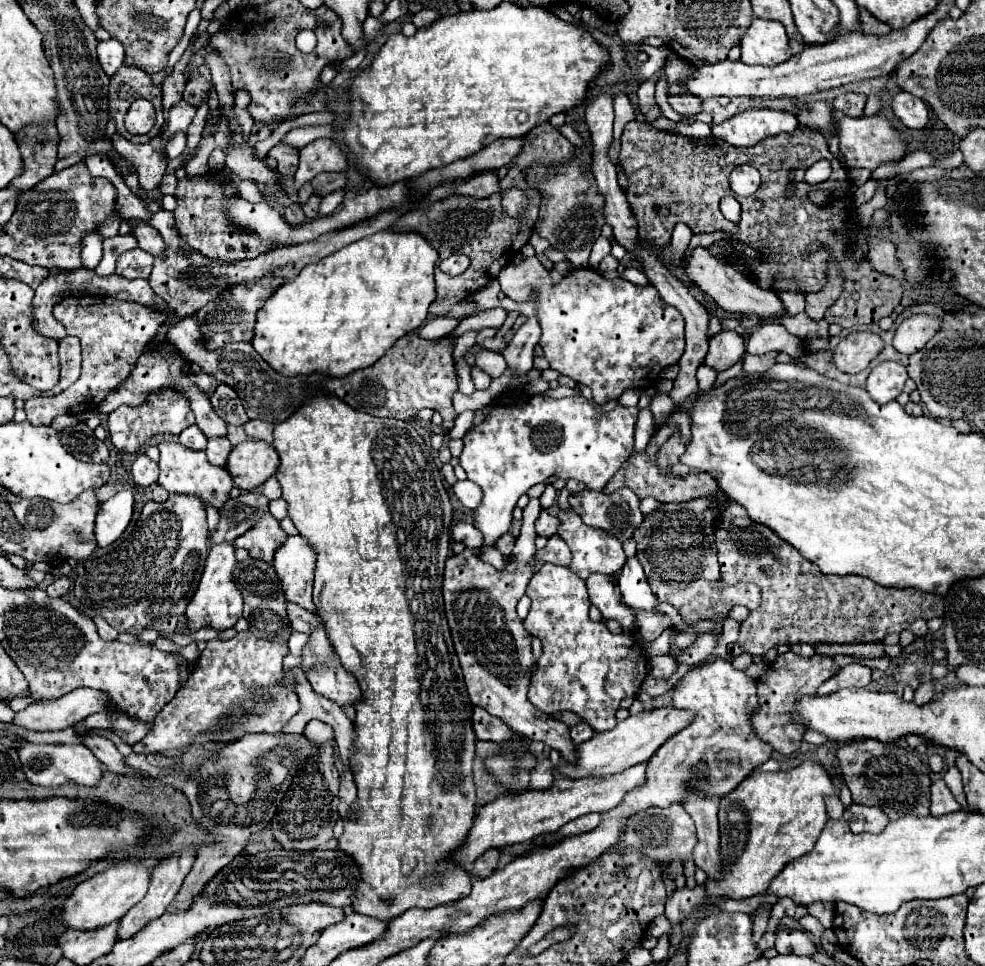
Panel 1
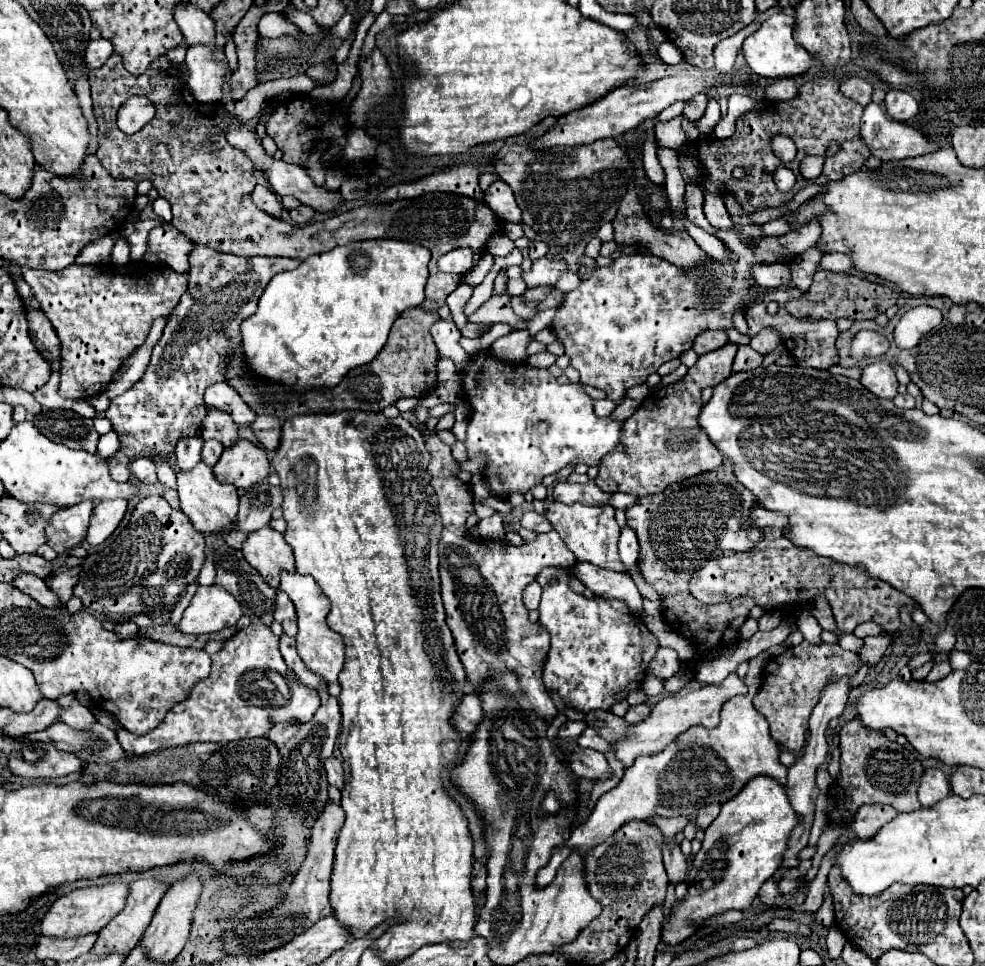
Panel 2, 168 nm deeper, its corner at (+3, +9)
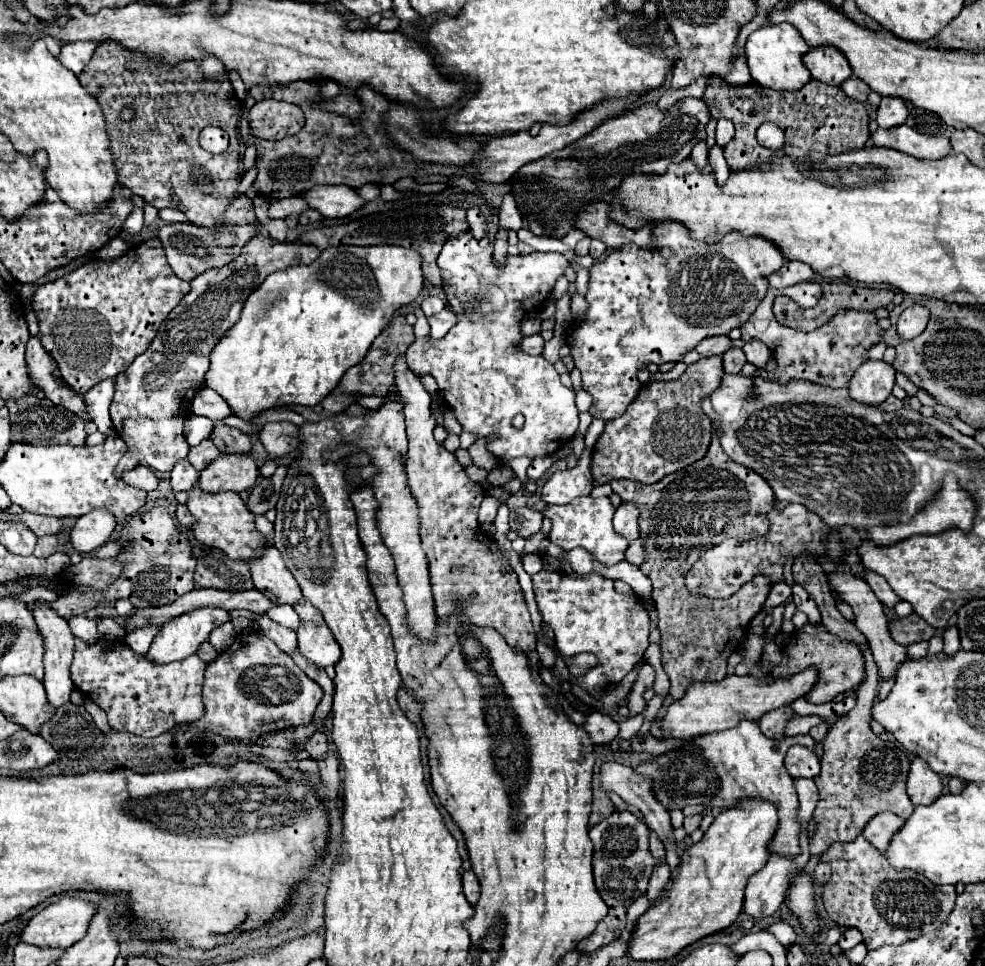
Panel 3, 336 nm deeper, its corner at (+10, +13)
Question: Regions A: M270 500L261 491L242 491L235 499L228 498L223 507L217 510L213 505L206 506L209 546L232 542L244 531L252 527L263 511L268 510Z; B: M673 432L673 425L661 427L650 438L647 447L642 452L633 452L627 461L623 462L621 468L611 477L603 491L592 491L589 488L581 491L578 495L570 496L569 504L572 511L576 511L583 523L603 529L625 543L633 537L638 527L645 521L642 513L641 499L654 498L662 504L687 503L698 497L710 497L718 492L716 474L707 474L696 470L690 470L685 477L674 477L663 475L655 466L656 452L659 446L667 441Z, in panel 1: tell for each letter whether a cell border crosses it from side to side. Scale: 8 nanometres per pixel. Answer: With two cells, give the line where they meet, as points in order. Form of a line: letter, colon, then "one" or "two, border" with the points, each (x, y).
A: two, border (219, 510), (218, 523), (209, 537)
B: two, border (602, 491), (610, 493), (621, 486), (627, 486), (640, 499)

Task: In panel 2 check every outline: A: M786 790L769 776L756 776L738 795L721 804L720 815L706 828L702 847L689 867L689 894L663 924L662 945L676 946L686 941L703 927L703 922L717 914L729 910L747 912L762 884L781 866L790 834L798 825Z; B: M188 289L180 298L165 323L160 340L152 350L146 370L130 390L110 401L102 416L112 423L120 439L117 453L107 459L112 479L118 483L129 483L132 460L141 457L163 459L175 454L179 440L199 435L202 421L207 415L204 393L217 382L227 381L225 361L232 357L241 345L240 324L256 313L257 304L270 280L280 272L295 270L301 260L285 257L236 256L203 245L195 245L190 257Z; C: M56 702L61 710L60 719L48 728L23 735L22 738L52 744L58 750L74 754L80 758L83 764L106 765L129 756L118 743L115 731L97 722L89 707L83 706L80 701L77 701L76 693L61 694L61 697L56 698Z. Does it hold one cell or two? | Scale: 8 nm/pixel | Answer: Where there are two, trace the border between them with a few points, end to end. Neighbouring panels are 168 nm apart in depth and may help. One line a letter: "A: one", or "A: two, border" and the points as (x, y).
A: one
B: one
C: two, border (59, 720), (79, 729), (86, 729), (96, 722)

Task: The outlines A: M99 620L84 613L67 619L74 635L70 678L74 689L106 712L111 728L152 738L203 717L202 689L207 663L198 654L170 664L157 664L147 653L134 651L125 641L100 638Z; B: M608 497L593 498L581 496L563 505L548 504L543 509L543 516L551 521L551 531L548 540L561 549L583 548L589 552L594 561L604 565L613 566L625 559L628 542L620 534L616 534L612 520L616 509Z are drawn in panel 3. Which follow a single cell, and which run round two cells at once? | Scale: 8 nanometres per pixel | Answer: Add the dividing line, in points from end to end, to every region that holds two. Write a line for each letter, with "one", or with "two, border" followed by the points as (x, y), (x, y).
A: two, border (74, 637), (80, 637), (88, 642), (93, 642), (99, 637)
B: one

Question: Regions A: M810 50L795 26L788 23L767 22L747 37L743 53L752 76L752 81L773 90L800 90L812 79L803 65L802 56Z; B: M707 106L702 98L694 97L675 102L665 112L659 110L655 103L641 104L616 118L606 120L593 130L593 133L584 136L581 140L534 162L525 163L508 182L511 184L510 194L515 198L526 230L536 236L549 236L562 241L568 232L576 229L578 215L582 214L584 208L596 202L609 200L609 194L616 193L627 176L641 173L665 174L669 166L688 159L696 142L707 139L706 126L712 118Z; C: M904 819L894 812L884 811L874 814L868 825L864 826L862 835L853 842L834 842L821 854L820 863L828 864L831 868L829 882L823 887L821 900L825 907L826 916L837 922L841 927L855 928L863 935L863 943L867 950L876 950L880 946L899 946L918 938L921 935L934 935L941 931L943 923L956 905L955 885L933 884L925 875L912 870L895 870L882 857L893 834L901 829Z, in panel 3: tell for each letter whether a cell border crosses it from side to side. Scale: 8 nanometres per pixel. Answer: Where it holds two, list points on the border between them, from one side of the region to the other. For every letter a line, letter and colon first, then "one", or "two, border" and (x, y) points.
A: one
B: one
C: two, border (861, 835), (871, 844), (881, 853)

